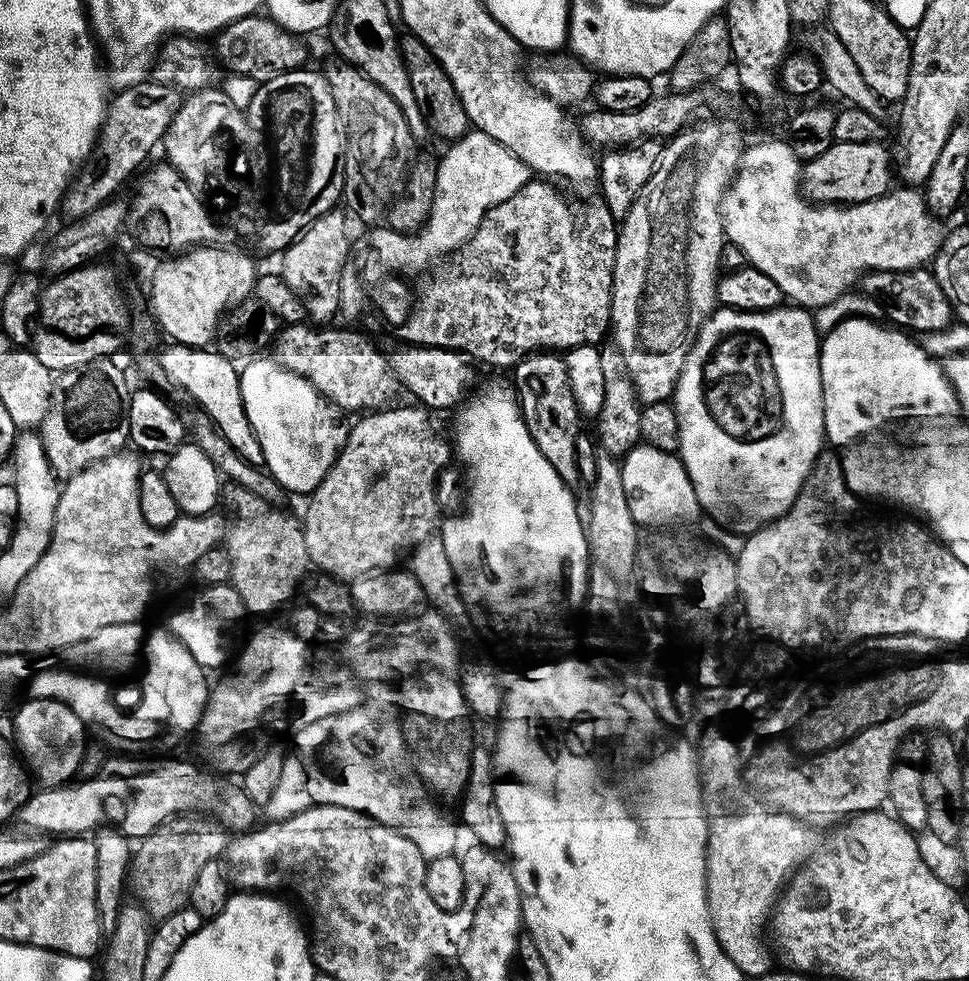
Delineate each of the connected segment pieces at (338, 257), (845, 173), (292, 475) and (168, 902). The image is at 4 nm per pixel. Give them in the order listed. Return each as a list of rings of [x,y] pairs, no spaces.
[[[333,210],[317,218],[279,257],[279,275],[283,276],[286,286],[294,290],[296,297],[304,301],[307,319],[316,326],[327,325],[327,320],[339,313],[340,278],[349,263],[348,228],[344,225],[345,213],[341,212]]]
[[[867,140],[866,142],[833,142],[818,158],[803,165],[799,187],[809,201],[817,204],[861,204],[877,200],[890,190],[888,184],[894,180],[894,164],[890,152],[883,148],[883,143]]]
[[[275,362],[268,364],[243,365],[240,372],[240,397],[246,410],[246,418],[258,438],[260,455],[267,475],[272,476],[288,492],[304,492],[310,494],[326,478],[326,474],[334,466],[336,457],[340,455],[342,446],[348,440],[349,425],[344,425],[345,413],[321,396],[315,386],[301,376],[279,366]]]
[[[204,814],[173,816],[172,819],[157,826],[149,836],[143,837],[131,853],[130,888],[136,891],[135,899],[144,907],[145,913],[153,921],[159,922],[185,907],[188,904],[190,890],[194,886],[194,878],[198,878],[198,873],[202,871],[202,866],[206,866],[206,862],[220,860],[223,857],[229,839],[229,833],[219,820]]]

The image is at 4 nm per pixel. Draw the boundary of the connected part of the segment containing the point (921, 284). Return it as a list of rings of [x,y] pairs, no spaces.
[[[927,267],[914,268],[911,272],[866,272],[862,277],[863,284],[863,295],[875,300],[879,311],[885,312],[897,329],[927,334],[940,332],[953,323],[950,302],[946,302],[942,286],[938,286]]]

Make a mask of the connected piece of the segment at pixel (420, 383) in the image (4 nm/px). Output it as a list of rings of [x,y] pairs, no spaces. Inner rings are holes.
[[[400,346],[396,353],[391,353],[391,366],[401,385],[417,396],[419,403],[429,410],[436,408],[455,409],[473,391],[472,383],[476,380],[476,368],[468,353],[458,352],[455,348],[421,348],[419,346]]]

